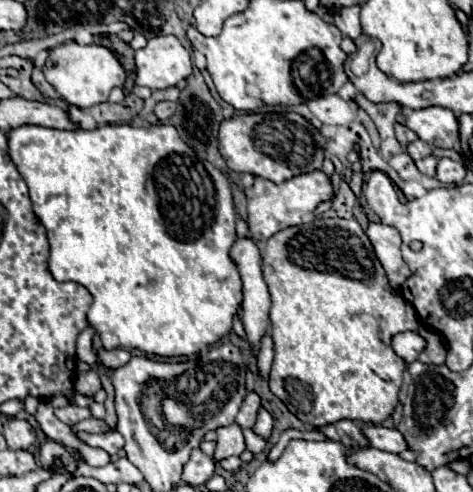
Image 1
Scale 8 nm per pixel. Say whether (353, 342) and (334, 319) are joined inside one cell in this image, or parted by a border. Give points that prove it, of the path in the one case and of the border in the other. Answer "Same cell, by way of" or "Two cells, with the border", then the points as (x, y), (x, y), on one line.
Same cell, by way of (346, 343)

